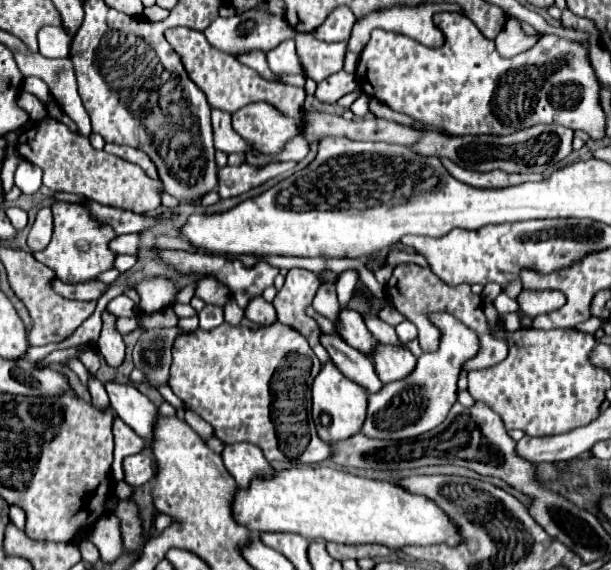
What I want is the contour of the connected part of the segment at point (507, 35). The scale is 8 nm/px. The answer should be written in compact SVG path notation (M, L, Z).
M508 19L504 29L498 33L498 37L494 39L496 49L502 57L512 57L518 55L522 51L528 51L530 47L534 47L534 43L538 41L538 35L528 35L520 29L520 23L516 19Z

